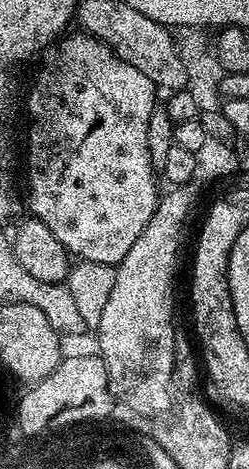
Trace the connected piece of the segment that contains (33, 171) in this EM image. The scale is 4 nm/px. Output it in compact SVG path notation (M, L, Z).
M67 33L58 41L51 44L46 51L42 52L41 60L43 64L39 67L39 72L35 75L35 84L31 87L31 92L27 95L27 195L25 191L25 203L31 206L30 214L36 219L40 219L45 225L49 225L49 233L53 233L53 237L57 237L57 241L61 241L61 245L76 260L84 263L100 263L106 267L115 267L125 257L125 253L129 253L129 249L133 249L133 241L137 241L137 237L141 237L141 229L145 229L145 225L149 225L149 217L153 217L155 207L159 204L161 191L155 188L155 175L157 179L157 168L151 163L151 154L149 153L149 117L157 110L155 103L155 94L157 88L153 81L149 81L149 77L145 77L145 73L141 73L141 69L133 69L133 65L129 65L125 61L121 61L121 57L117 57L109 48L101 41L97 41L92 35L86 33L78 33L79 35L71 35Z

